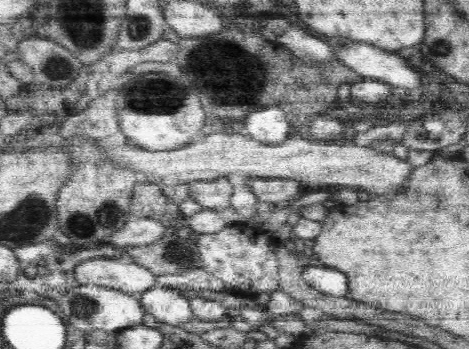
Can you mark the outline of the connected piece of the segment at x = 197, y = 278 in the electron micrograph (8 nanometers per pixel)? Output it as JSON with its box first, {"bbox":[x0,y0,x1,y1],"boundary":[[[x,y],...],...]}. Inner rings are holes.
{"bbox":[155,267,226,292],"boundary":[[[203,267],[187,269],[186,271],[181,271],[179,274],[165,274],[159,275],[156,278],[155,287],[169,287],[175,290],[213,290],[215,292],[225,291],[226,284],[219,280],[213,274],[208,274]]]}

